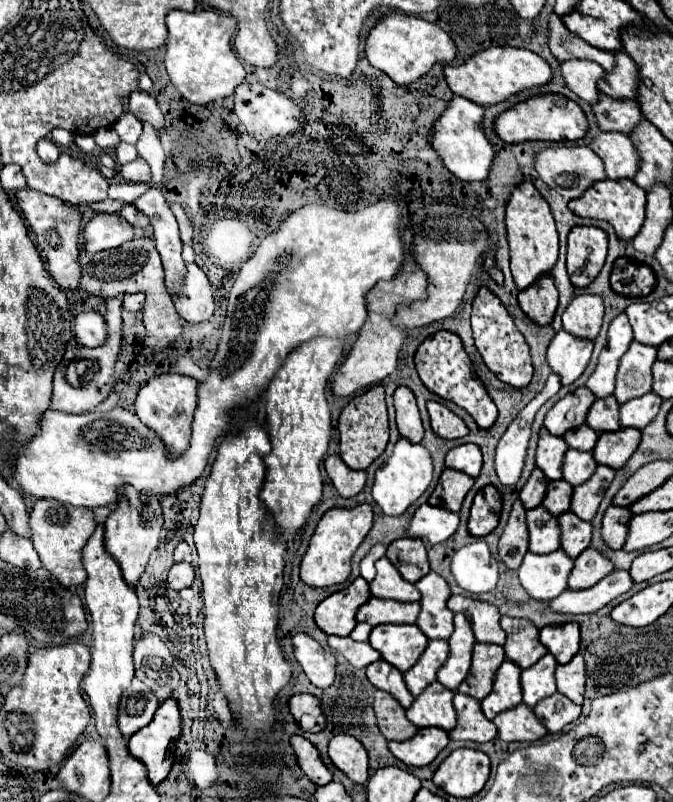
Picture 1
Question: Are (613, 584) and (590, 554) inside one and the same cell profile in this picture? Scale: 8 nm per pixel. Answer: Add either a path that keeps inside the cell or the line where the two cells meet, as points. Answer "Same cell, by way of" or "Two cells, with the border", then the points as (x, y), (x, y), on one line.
Two cells, with the border (568, 588), (573, 590), (588, 589), (588, 587), (596, 585), (596, 583), (599, 583), (604, 577), (612, 574), (612, 571), (615, 570)

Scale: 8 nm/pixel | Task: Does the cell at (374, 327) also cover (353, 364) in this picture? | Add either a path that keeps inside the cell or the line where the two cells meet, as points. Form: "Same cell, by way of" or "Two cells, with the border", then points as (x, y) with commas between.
Same cell, by way of (359, 345)

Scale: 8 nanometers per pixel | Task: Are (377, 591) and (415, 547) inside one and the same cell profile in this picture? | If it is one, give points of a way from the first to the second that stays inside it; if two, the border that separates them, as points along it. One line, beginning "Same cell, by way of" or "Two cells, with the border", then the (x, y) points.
Two cells, with the border (386, 556), (394, 564), (394, 567), (398, 569), (400, 575), (402, 575), (402, 577), (406, 579), (406, 581), (416, 584)

